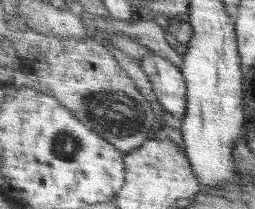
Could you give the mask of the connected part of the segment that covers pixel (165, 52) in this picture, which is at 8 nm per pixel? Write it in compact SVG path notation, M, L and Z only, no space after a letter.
M147 17L144 21L133 23L116 20L112 22L111 26L114 31L138 39L139 42L151 48L153 52L171 60L174 64L180 67L184 64L185 55L179 54L174 47L170 46L168 40L166 40L165 28L160 26L158 22L153 21L152 18Z

